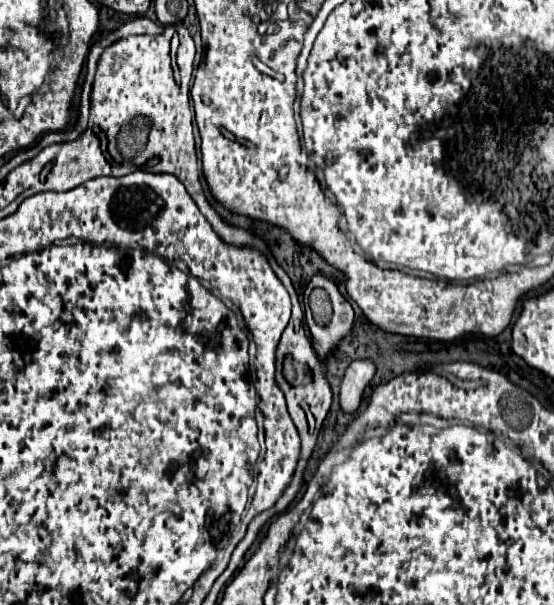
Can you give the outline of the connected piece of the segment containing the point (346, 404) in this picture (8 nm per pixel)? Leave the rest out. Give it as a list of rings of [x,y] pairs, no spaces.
[[[353,361],[347,367],[345,377],[341,381],[341,391],[339,391],[341,411],[357,413],[363,399],[363,391],[371,383],[373,375],[375,375],[375,363],[371,361]]]

